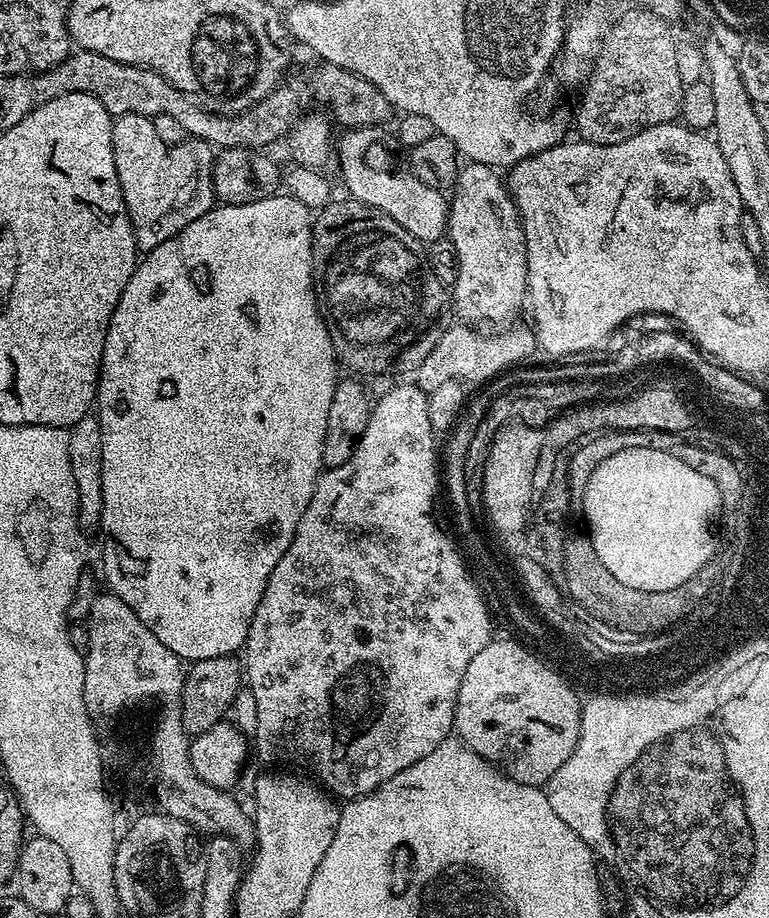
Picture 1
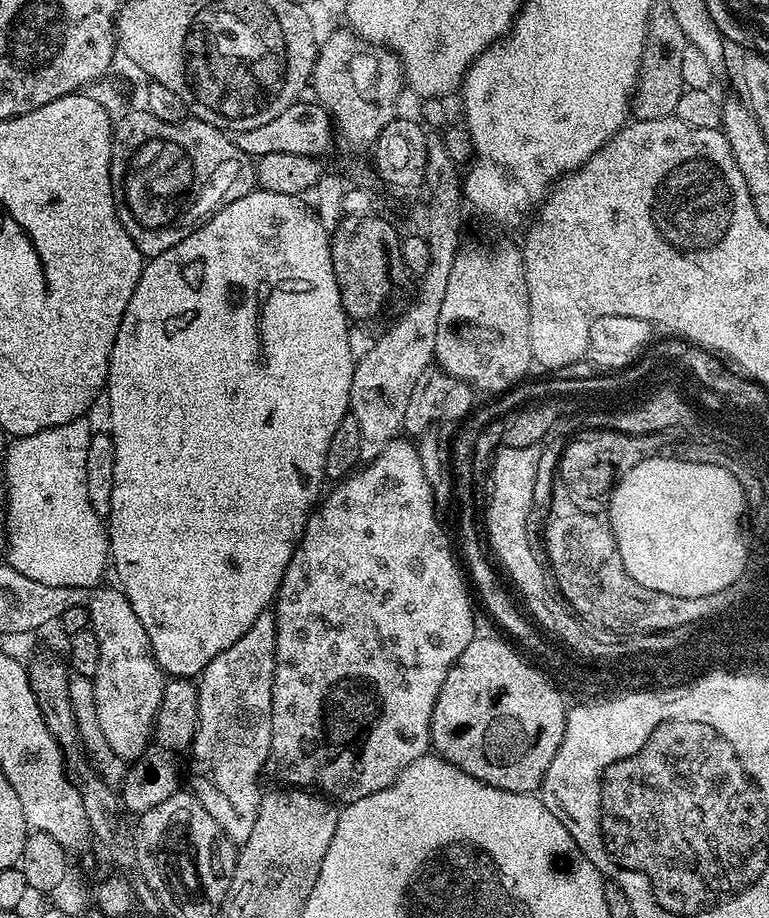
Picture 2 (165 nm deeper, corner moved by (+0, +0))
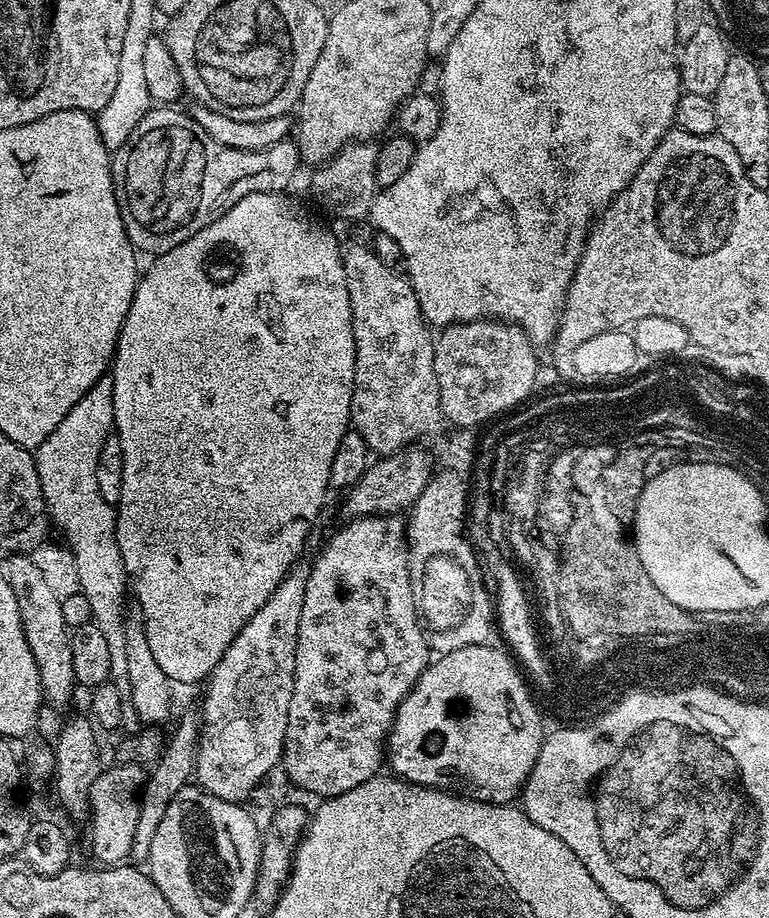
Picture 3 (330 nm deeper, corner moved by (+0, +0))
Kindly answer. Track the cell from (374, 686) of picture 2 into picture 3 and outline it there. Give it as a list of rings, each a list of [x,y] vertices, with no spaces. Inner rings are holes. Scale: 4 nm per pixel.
[[[396,514],[349,519],[346,523],[348,525],[341,532],[327,539],[319,551],[320,557],[317,555],[313,559],[310,578],[306,582],[306,602],[302,602],[302,618],[298,626],[298,646],[294,658],[294,694],[290,698],[290,714],[286,722],[282,768],[285,768],[296,779],[295,783],[299,787],[308,792],[316,792],[321,798],[337,796],[346,790],[354,790],[354,786],[362,786],[362,782],[376,779],[381,771],[380,763],[385,763],[386,760],[388,733],[392,730],[398,706],[410,694],[410,690],[416,685],[423,672],[428,669],[430,663],[430,655],[428,656],[429,637],[422,627],[420,613],[414,602],[414,594],[410,586],[406,524],[404,520],[400,521],[399,519],[401,517]]]

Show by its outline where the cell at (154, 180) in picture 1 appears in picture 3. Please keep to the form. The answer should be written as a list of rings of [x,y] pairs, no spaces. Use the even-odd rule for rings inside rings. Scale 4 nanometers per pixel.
[[[172,106],[153,107],[142,122],[134,126],[134,134],[130,134],[130,138],[111,153],[112,185],[116,187],[116,201],[124,229],[133,248],[141,253],[159,254],[174,250],[174,246],[186,242],[186,238],[198,234],[198,230],[226,214],[226,210],[246,198],[246,194],[284,192],[296,176],[296,167],[302,164],[300,149],[291,139],[266,150],[230,150],[230,146],[214,142],[214,138],[210,138],[210,134],[206,134],[206,130],[202,130],[187,111],[176,110]]]

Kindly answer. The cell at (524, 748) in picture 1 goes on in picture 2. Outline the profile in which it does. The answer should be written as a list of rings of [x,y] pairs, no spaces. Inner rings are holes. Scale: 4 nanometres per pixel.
[[[480,634],[472,639],[466,650],[462,650],[458,662],[454,662],[450,674],[446,674],[446,682],[442,682],[442,690],[436,699],[430,722],[430,748],[458,770],[498,790],[536,794],[546,778],[546,770],[550,770],[548,760],[554,760],[556,744],[560,745],[564,716],[560,716],[560,700],[556,692],[544,684],[545,679],[537,672],[522,670],[520,663],[514,662],[500,643],[495,635],[486,640]]]

